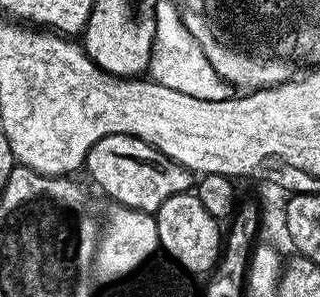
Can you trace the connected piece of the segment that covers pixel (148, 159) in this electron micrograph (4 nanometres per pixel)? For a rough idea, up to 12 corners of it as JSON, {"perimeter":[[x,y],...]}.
{"perimeter":[[103,137],[84,170],[114,204],[155,213],[179,164],[147,141]]}

